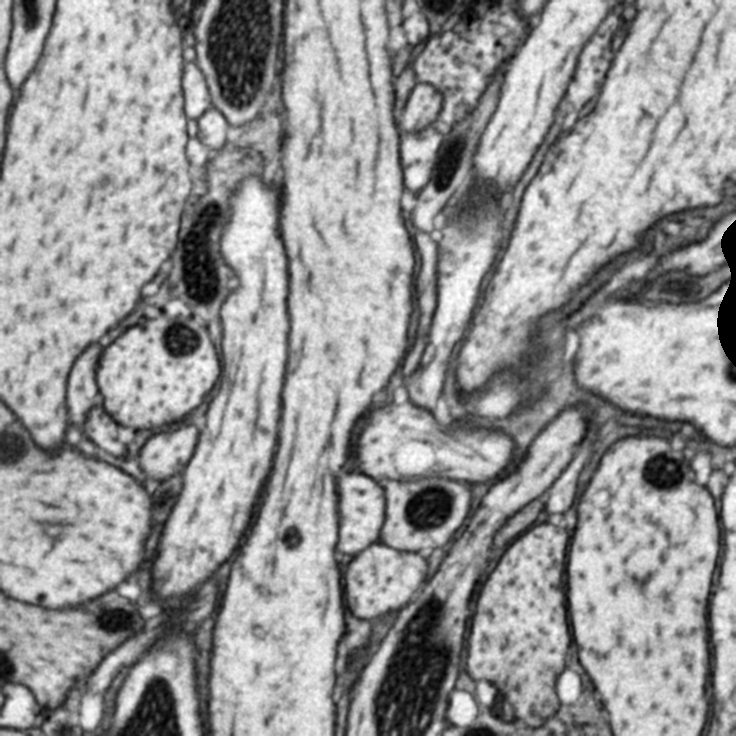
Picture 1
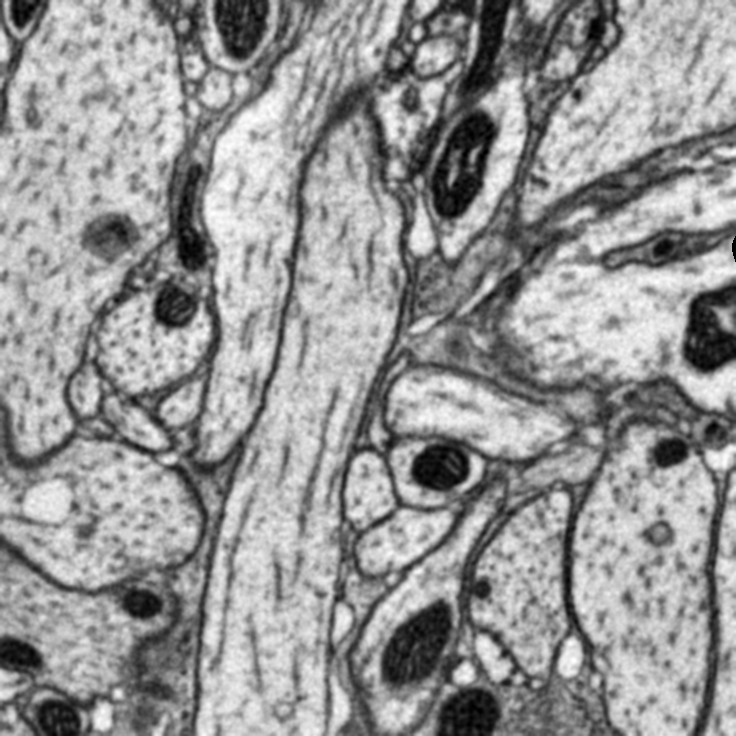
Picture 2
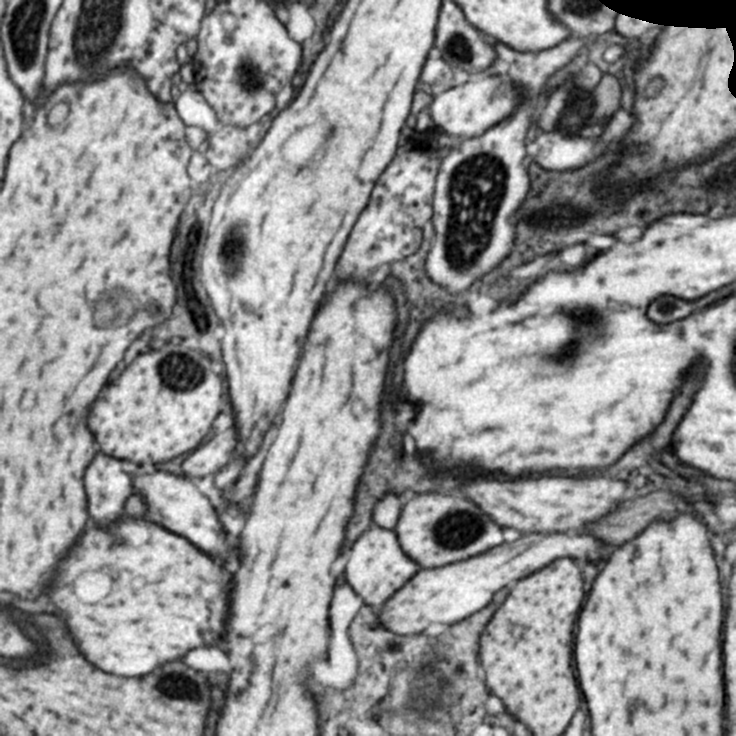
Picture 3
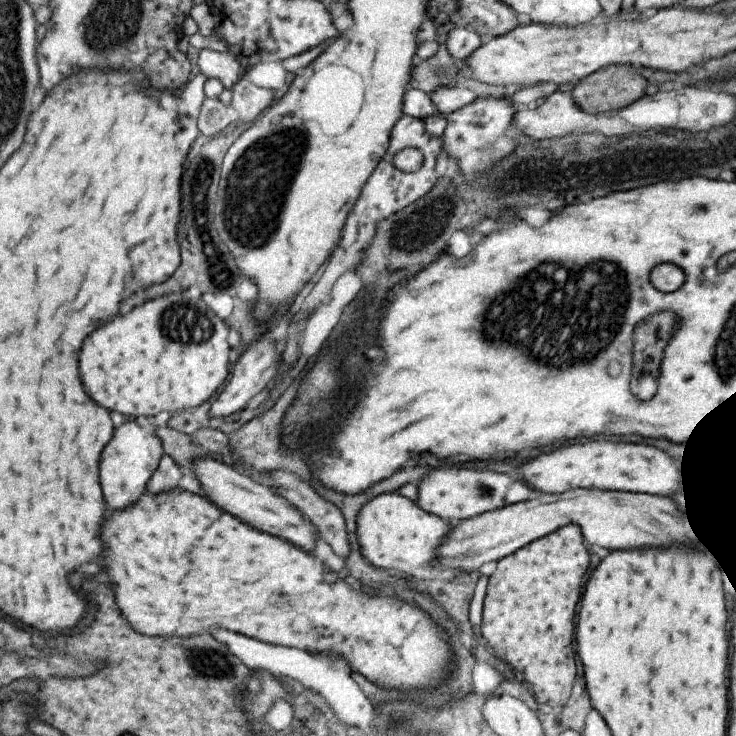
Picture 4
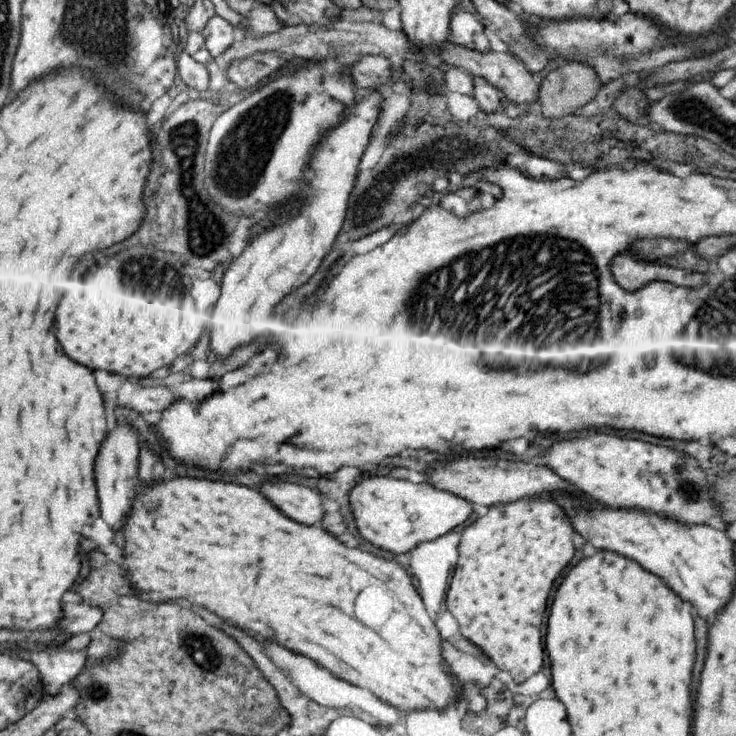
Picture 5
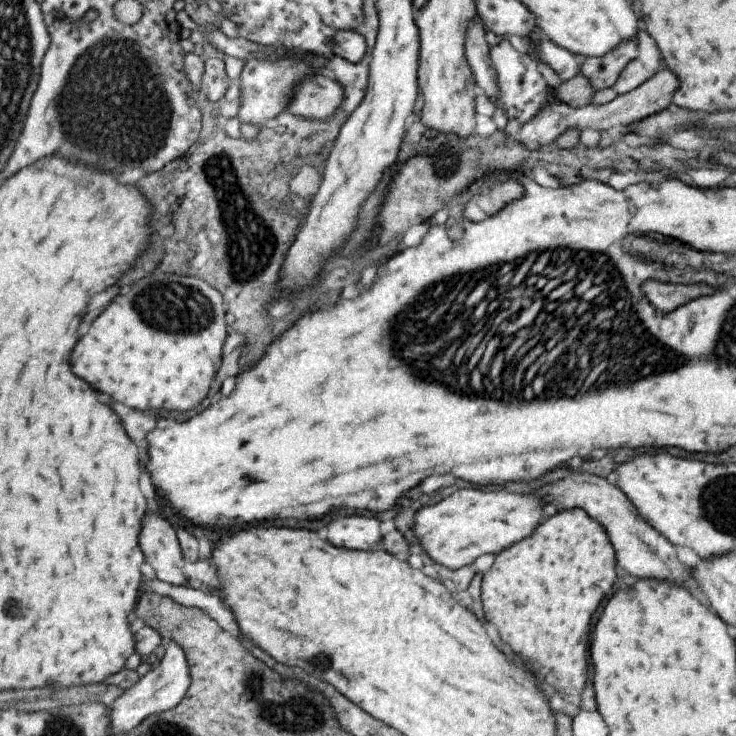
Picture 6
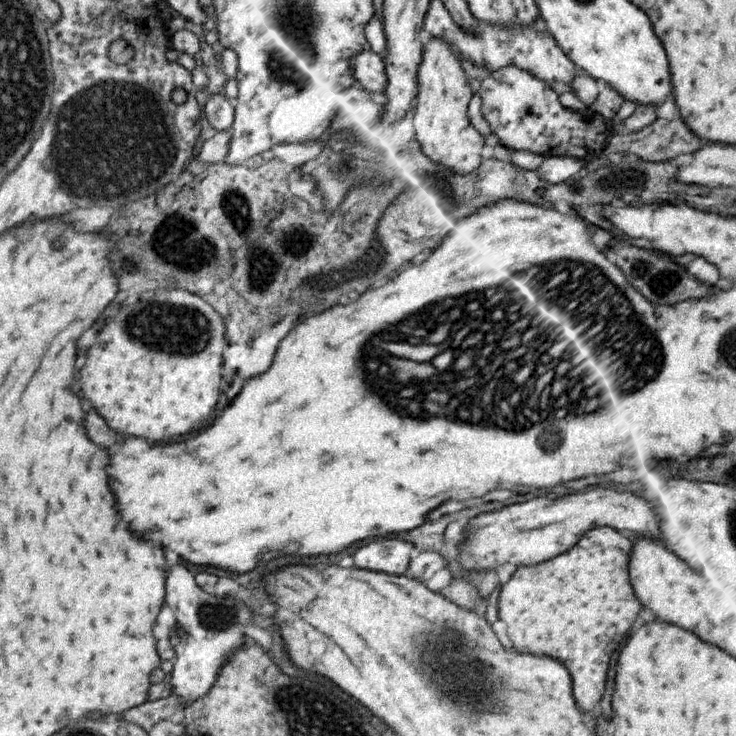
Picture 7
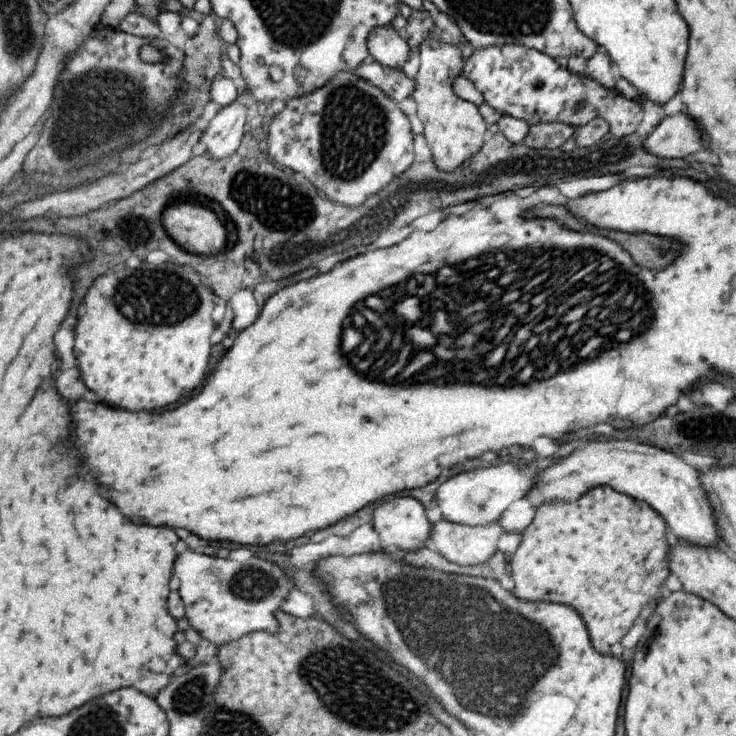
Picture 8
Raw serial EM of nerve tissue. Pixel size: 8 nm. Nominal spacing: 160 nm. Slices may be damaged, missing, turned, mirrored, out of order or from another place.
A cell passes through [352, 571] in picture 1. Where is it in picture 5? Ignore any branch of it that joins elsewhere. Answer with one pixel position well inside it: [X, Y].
[697, 562]

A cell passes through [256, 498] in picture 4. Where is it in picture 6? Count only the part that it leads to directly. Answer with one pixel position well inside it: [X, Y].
[354, 533]

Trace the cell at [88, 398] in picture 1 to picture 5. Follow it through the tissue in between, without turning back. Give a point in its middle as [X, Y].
[116, 475]

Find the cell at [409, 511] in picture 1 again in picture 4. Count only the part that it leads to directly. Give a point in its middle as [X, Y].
[455, 495]

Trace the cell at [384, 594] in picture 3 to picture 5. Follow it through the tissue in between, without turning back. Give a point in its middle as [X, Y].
[394, 515]

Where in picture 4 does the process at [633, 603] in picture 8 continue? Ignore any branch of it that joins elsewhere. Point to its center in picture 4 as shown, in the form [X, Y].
[527, 616]

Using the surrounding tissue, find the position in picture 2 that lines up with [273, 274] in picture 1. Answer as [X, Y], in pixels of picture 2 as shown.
[270, 244]

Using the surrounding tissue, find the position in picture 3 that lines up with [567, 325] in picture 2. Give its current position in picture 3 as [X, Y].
[571, 392]

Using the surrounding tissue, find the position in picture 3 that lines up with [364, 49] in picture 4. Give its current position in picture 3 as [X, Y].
[352, 88]

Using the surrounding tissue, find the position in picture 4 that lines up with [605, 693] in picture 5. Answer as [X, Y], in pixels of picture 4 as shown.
[645, 703]

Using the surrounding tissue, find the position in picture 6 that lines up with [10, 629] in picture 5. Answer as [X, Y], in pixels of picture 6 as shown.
[47, 669]

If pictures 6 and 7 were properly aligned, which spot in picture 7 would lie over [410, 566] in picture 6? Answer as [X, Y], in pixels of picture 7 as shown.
[419, 589]

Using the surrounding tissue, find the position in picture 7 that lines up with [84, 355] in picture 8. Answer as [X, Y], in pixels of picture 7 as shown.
[82, 385]

